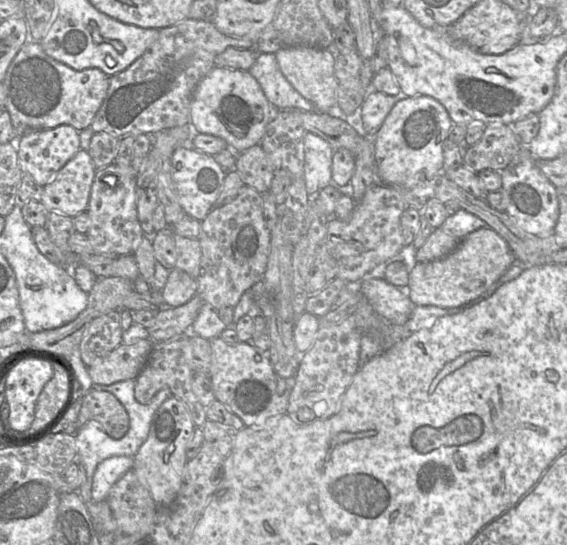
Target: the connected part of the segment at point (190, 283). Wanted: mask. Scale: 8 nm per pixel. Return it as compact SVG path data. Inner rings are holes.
M174 267L169 271L167 282L159 295L160 304L165 307L182 306L197 295L196 279Z

